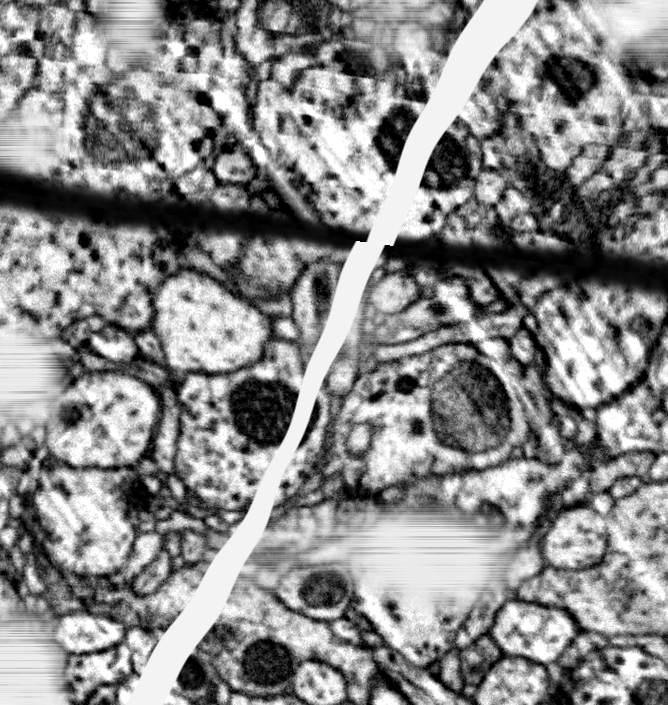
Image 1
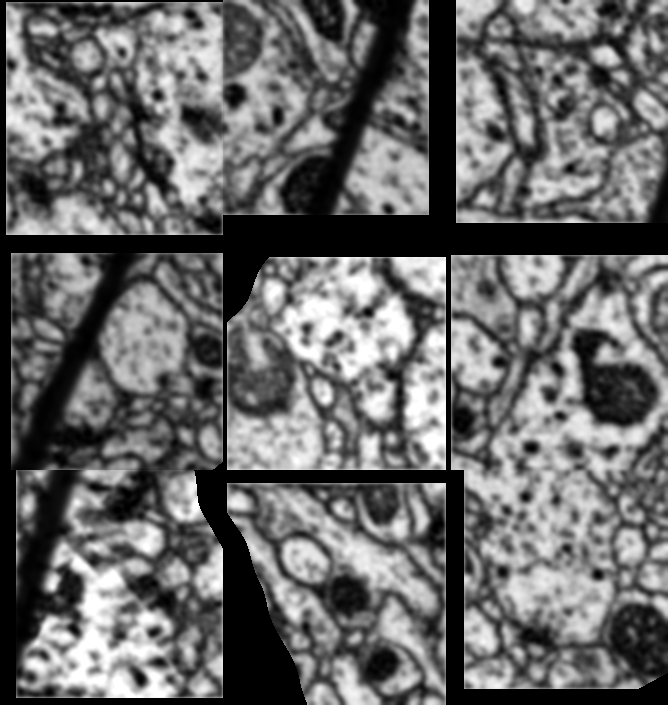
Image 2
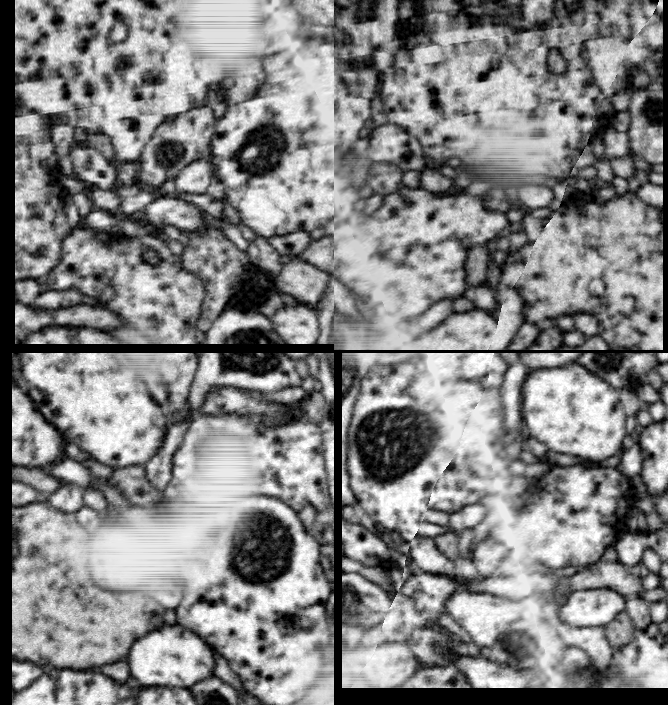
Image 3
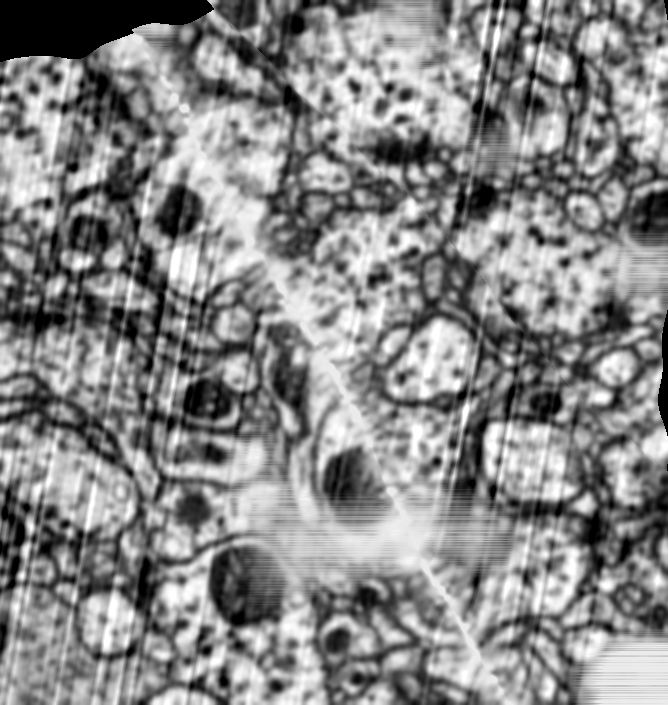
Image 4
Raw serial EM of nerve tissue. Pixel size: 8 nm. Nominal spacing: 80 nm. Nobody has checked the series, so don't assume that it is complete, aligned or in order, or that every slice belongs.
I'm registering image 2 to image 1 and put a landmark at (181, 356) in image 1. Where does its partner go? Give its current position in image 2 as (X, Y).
(364, 198)

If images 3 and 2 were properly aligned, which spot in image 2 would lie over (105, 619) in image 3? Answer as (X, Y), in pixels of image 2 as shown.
(474, 284)

